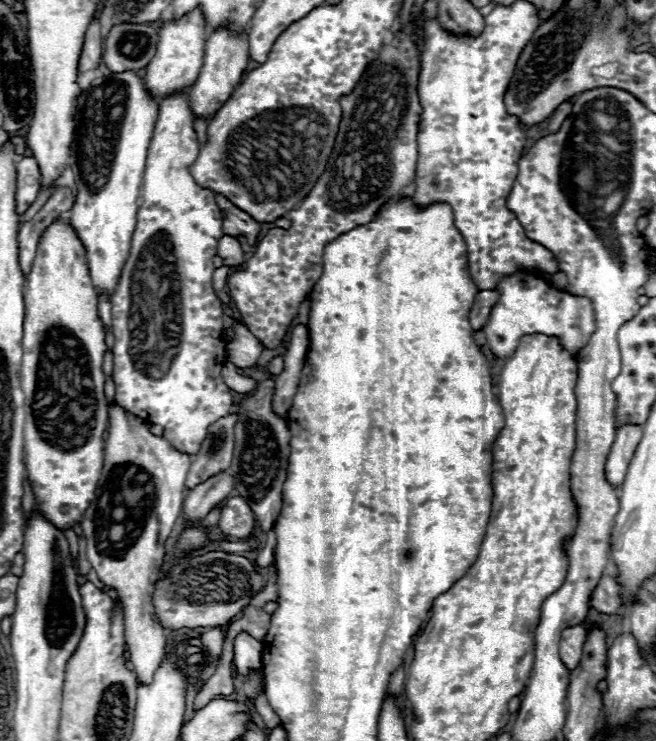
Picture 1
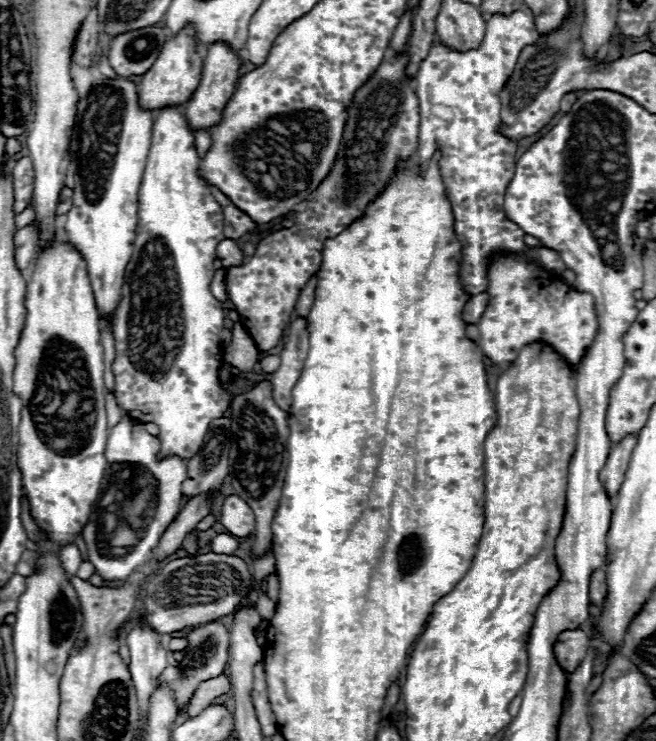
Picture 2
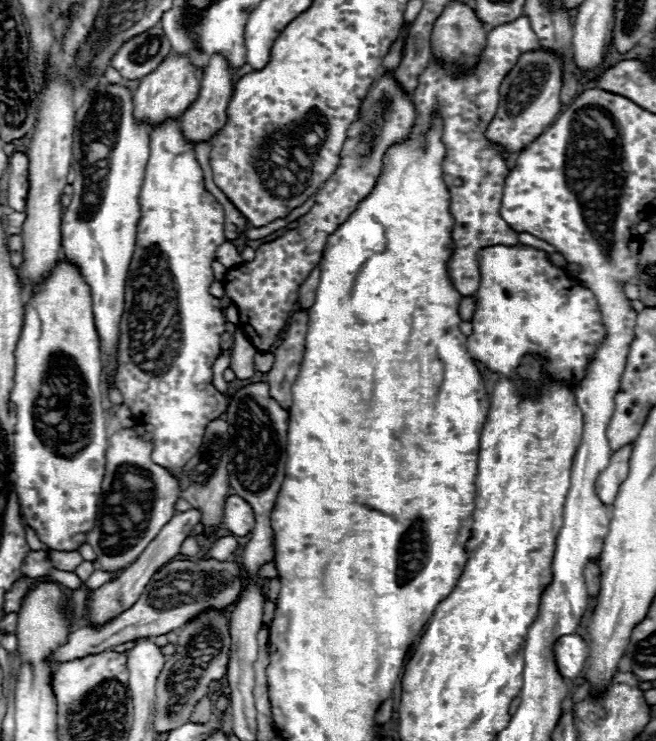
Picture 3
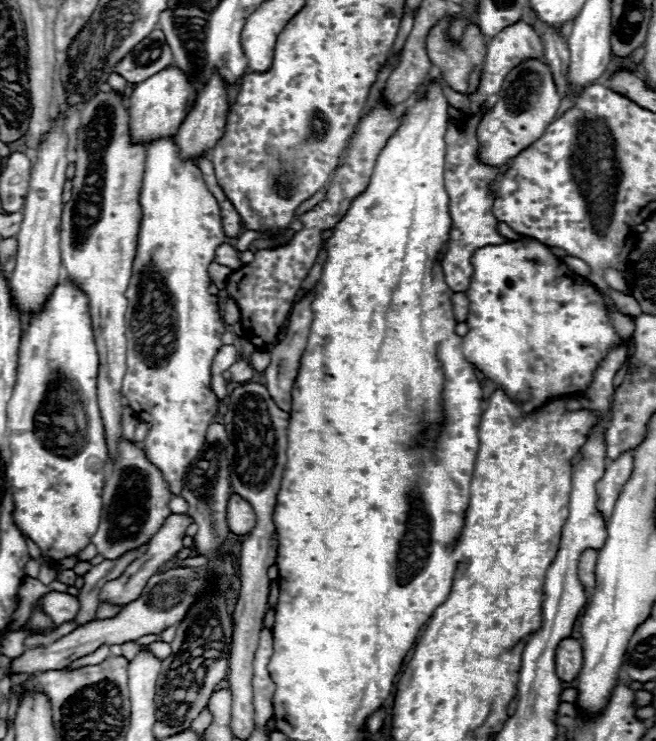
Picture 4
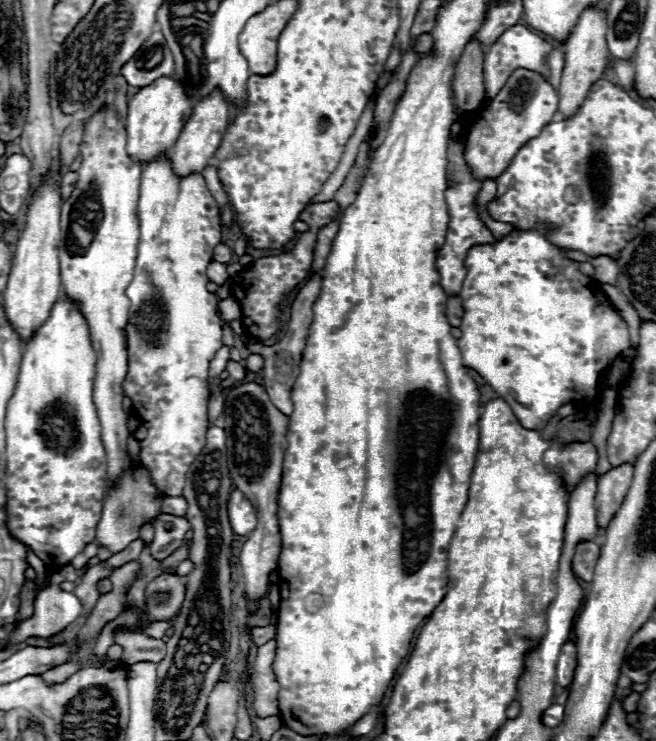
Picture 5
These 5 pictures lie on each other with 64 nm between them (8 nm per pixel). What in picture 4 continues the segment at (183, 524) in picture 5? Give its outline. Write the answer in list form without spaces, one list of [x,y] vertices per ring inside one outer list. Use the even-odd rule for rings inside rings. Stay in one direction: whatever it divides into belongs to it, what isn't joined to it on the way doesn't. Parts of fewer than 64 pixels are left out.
[[[172,514],[172,516],[168,516],[166,522],[164,522],[164,526],[162,526],[162,528],[154,534],[154,538],[148,542],[148,550],[146,550],[144,554],[140,554],[132,564],[128,564],[128,568],[124,570],[124,574],[122,574],[120,578],[106,582],[106,584],[100,588],[98,600],[100,600],[100,602],[110,602],[110,604],[120,606],[120,608],[124,608],[126,604],[134,602],[134,600],[142,594],[142,588],[146,586],[148,578],[154,576],[164,562],[168,562],[170,558],[174,558],[174,556],[184,548],[186,530],[188,530],[188,526],[190,526],[192,522],[194,522],[194,520],[192,520],[188,514]]]

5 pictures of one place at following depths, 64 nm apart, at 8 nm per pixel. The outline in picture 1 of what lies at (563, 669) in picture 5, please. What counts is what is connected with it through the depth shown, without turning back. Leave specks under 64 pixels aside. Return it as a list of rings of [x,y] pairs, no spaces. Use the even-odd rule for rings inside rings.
[[[572,626],[562,632],[560,638],[560,658],[562,662],[572,670],[578,666],[582,658],[582,646],[586,642],[586,630],[584,626]]]

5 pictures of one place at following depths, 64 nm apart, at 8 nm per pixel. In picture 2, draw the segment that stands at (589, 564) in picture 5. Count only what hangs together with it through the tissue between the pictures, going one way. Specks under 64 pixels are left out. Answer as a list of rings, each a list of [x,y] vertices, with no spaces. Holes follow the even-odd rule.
[[[602,570],[594,572],[592,584],[590,584],[590,600],[596,606],[604,606],[604,598],[608,594],[608,584],[606,584],[606,574]]]

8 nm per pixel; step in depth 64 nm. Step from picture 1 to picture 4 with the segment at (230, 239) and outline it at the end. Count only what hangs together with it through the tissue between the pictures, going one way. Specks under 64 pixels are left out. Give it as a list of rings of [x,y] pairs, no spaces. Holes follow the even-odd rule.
[[[220,244],[220,246],[216,248],[216,258],[214,258],[214,262],[222,264],[222,266],[228,266],[228,268],[232,268],[232,270],[236,270],[236,268],[242,266],[242,262],[240,262],[240,258],[238,258],[238,250],[236,250],[234,246],[230,246],[230,244]]]

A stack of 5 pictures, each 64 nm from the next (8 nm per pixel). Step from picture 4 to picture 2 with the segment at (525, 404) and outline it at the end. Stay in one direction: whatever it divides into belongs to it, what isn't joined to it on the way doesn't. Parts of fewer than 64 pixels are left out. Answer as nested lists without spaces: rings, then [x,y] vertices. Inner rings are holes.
[[[496,256],[488,272],[490,284],[486,292],[490,294],[490,302],[478,322],[482,340],[476,346],[494,364],[508,364],[524,344],[542,340],[562,354],[570,366],[576,366],[598,332],[594,298],[588,292],[574,292],[556,274],[524,258]]]

